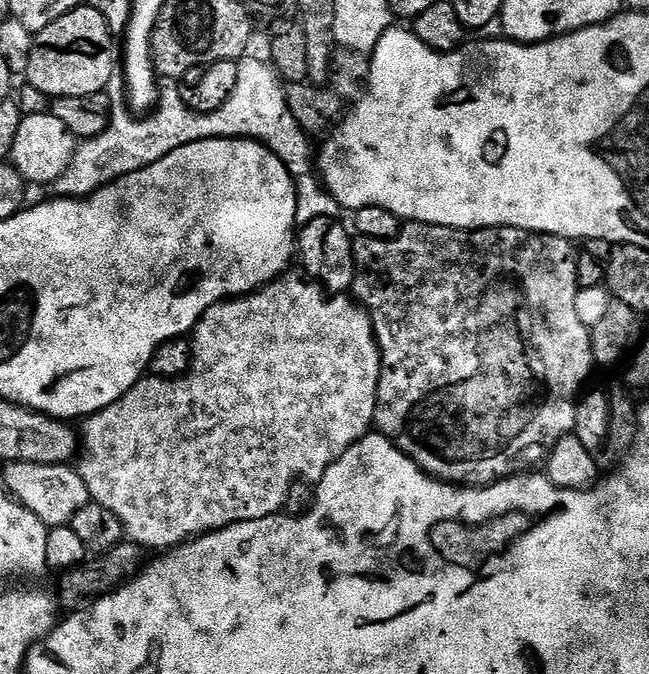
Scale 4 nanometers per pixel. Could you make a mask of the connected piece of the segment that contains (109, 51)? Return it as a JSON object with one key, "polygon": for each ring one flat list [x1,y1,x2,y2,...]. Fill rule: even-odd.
{"polygon":[[81,6,50,22,46,30,35,33,26,80,49,98,89,96,105,91,115,72,117,75,117,37,98,10]]}

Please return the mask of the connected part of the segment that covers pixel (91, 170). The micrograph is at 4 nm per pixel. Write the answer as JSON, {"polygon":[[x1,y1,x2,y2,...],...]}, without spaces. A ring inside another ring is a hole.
{"polygon":[[245,55,239,61,238,82,234,86,234,94,230,94,230,98,226,98,226,102,222,102,222,106,218,106,218,110,213,112,195,112,184,100,181,85,170,79,165,79,159,85,156,107,151,114,140,115,133,112,128,106,125,93,113,91,111,93,112,117,106,130,102,130,102,134,89,140,81,139,77,143,70,160,70,166,66,166,64,173,51,184,51,195,66,200,82,200,84,197,97,192,102,186,113,184,114,181,121,180,123,176,134,174,138,170,166,158,166,154,174,154,174,150,178,150,182,146,190,146,194,142,202,142,203,140,257,140,282,161,294,182,297,225,303,226,314,222,314,218,339,217,342,212,340,203,324,187,318,175,318,164,314,159,314,144,313,148,311,144,313,141,309,134,304,132,302,126,294,120,290,106,286,104,285,81,267,59,259,60,258,57,252,55]]}

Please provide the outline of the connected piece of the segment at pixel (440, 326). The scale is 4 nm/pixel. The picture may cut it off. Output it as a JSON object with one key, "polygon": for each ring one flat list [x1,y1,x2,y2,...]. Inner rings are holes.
{"polygon":[[408,222,403,225,393,240,379,240,378,238,366,238,357,235,352,241,354,250,354,282,350,292,357,304,368,309,369,316,372,317,372,329,376,335,376,344,380,348,380,367,382,369,378,378,378,390,376,391,376,418,375,427,380,435,384,436,391,444,396,444,407,454,410,459,428,475,433,476,436,480,442,480,449,484,458,484,461,486,483,486,485,484,495,484,496,481,505,479,509,476,527,473,535,464,543,465,547,461,549,452,552,447,563,436,569,435,576,426,576,406,578,397,581,395,584,383,588,380,588,375,594,369,594,357,592,355,592,334,590,329,582,324,581,319,577,317,577,311,574,310,574,300,578,291,576,282,576,258,578,255,573,241,568,240,565,236,548,236,544,232,527,232,521,228,447,228,437,224,418,224]]}

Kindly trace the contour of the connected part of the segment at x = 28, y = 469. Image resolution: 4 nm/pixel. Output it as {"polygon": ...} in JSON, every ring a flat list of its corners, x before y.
{"polygon":[[34,462,5,463,3,487,26,510,38,514,38,518,49,528,71,525,74,514,90,502,86,482,82,482,79,471,68,464,35,464]]}

